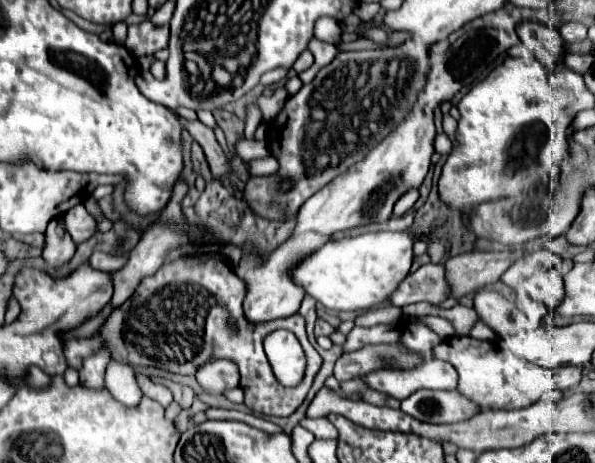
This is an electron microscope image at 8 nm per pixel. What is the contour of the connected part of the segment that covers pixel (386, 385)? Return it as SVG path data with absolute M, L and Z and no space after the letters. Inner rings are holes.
M421 359L413 369L379 369L363 375L361 381L369 389L401 401L417 389L453 390L457 387L458 374L448 362Z

